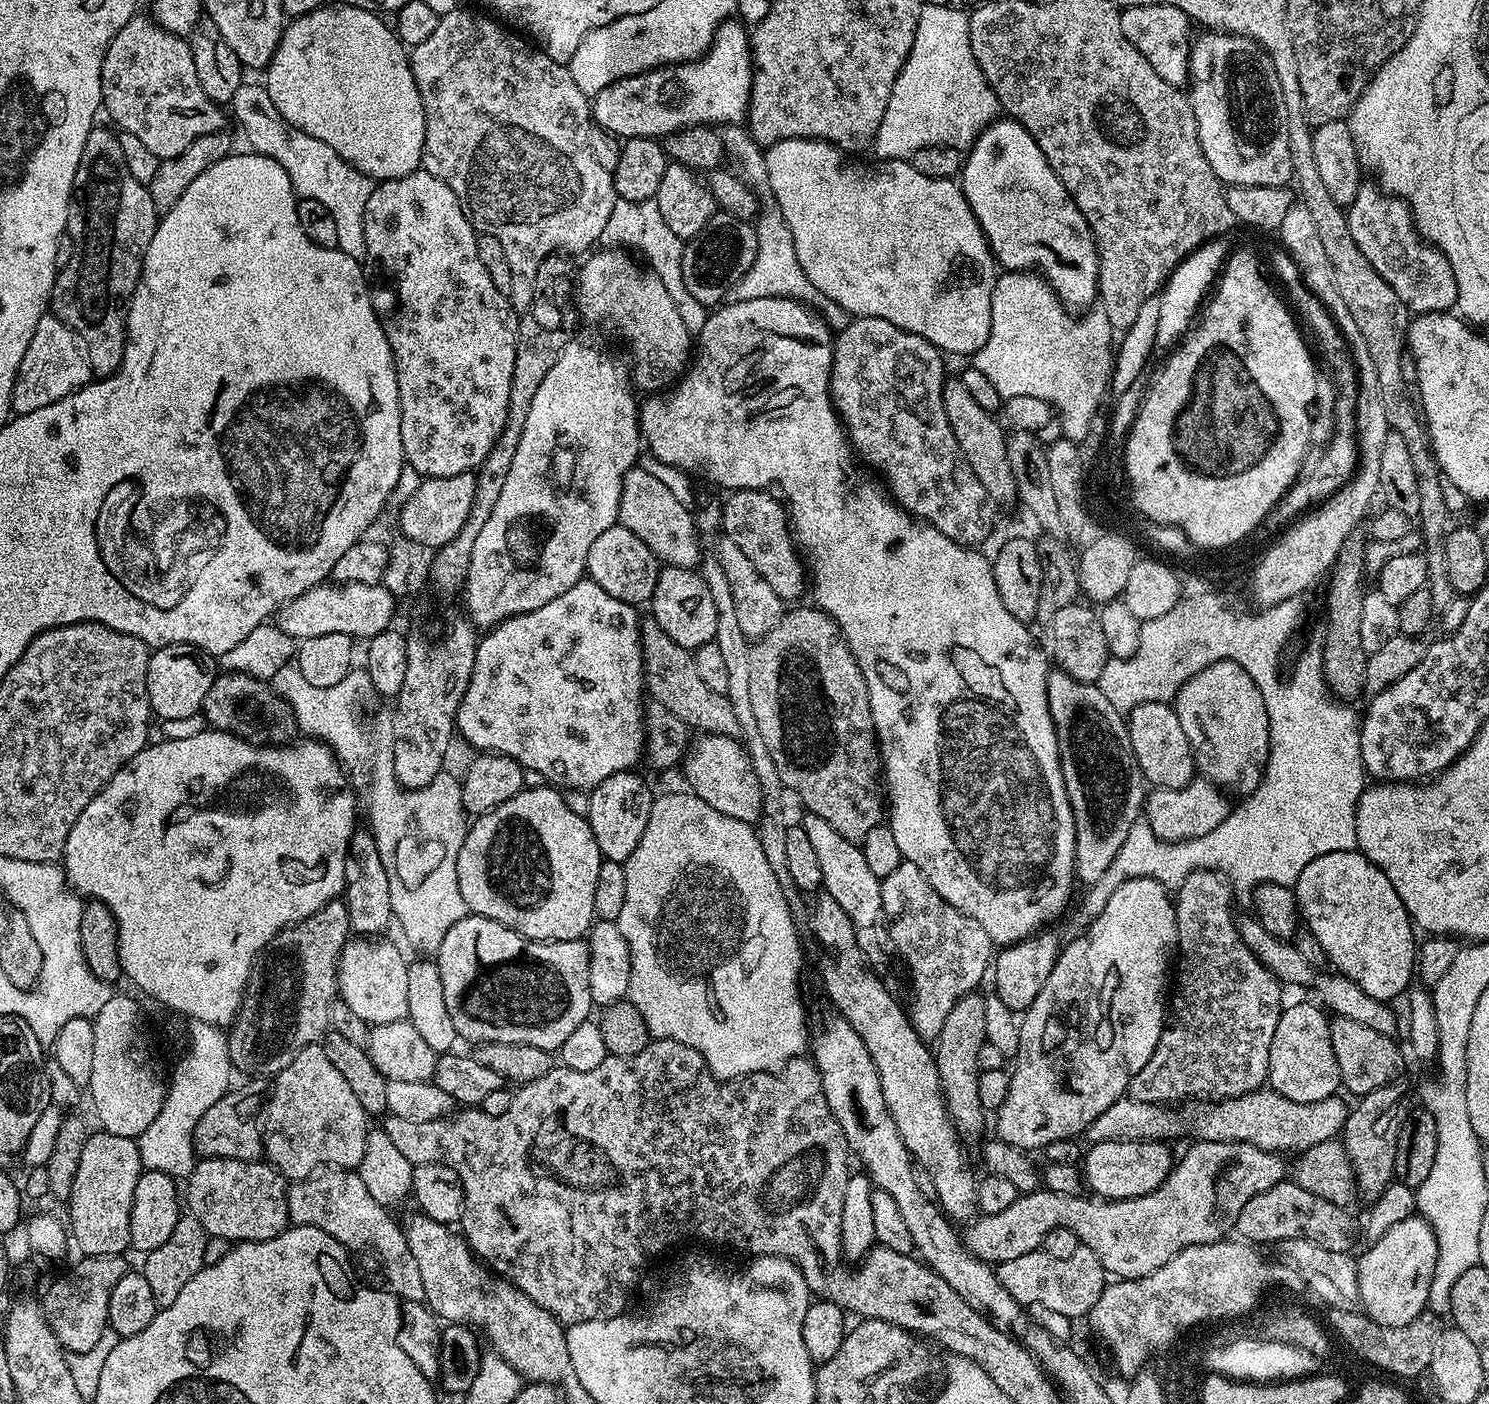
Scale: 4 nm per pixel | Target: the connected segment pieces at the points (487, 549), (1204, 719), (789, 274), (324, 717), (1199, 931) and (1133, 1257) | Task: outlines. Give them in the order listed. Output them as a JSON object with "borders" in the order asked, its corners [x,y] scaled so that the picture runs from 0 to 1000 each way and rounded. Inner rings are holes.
{"borders":[[[[382,244],[377,249],[375,258],[369,261],[367,269],[364,269],[364,275],[359,278],[359,283],[353,295],[353,303],[351,303],[351,312],[348,312],[348,321],[345,321],[345,326],[343,329],[343,338],[340,338],[340,343],[337,343],[337,352],[334,352],[334,358],[332,358],[332,363],[329,363],[329,369],[326,369],[326,375],[321,377],[321,384],[318,385],[318,392],[316,395],[314,411],[312,412],[310,425],[312,425],[312,429],[314,429],[314,441],[316,442],[320,448],[332,447],[338,442],[341,442],[344,439],[361,434],[361,432],[367,432],[367,429],[372,429],[375,423],[380,423],[383,417],[393,412],[394,395],[396,395],[396,389],[402,383],[402,380],[404,380],[404,377],[408,377],[410,375],[414,373],[419,339],[424,333],[428,333],[431,325],[430,292],[426,281],[428,281],[422,260],[416,259],[410,251],[405,251],[398,245]]],[[[819,470],[794,487],[788,504],[801,533],[803,549],[828,568],[839,566],[846,559],[852,542],[852,506],[842,483],[834,474]]],[[[520,147],[511,147],[506,157],[506,162],[509,170],[509,181],[502,195],[492,204],[491,213],[528,212],[529,214],[536,214],[538,217],[542,217],[545,222],[551,223],[559,237],[568,235],[568,232],[572,231],[574,227],[572,223],[561,217],[557,212],[555,212],[555,209],[552,209],[552,207],[549,207],[543,200],[536,187],[536,181],[533,181],[533,170],[531,167],[531,161],[528,161],[528,158],[525,155],[524,149]]],[[[198,472],[189,474],[189,477],[187,477],[187,480],[184,480],[184,483],[181,485],[183,491],[187,494],[188,496],[195,504],[196,504],[196,508],[199,509],[199,515],[201,521],[204,523],[208,523],[213,527],[217,527],[221,533],[226,537],[226,541],[228,542],[233,555],[235,556],[236,561],[239,565],[239,568],[241,575],[243,576],[243,581],[246,585],[246,589],[250,593],[251,600],[254,603],[254,608],[256,609],[257,617],[259,618],[259,623],[262,628],[262,645],[263,646],[263,651],[265,657],[269,657],[269,661],[271,663],[271,667],[274,669],[274,672],[277,675],[280,675],[280,679],[282,679],[292,679],[293,677],[297,674],[297,668],[300,668],[300,662],[302,662],[302,660],[305,660],[305,657],[308,657],[311,652],[313,652],[313,647],[312,645],[312,640],[310,637],[308,634],[308,620],[306,619],[306,615],[308,614],[308,608],[310,605],[312,602],[312,598],[314,593],[316,589],[315,582],[312,578],[312,572],[309,568],[309,556],[307,553],[304,553],[301,548],[296,548],[291,554],[291,557],[289,557],[286,560],[283,561],[271,561],[267,557],[267,554],[265,551],[265,538],[263,537],[263,528],[255,519],[252,519],[248,514],[244,513],[244,504],[242,501],[244,500],[244,496],[249,496],[251,495],[250,486],[247,482],[246,478],[244,475],[239,474],[236,476],[233,484],[227,486],[226,488],[222,489],[221,490],[216,491],[216,489],[210,489],[210,487],[206,486],[205,483],[203,483],[203,478],[199,475]]],[[[805,618],[803,621],[800,621],[799,624],[794,628],[794,631],[789,636],[788,643],[790,645],[790,671],[791,673],[791,687],[792,684],[792,690],[789,690],[788,692],[788,704],[790,701],[790,707],[786,707],[786,709],[786,720],[783,724],[783,729],[782,730],[782,733],[780,734],[780,736],[778,739],[778,745],[775,745],[775,751],[772,751],[772,756],[770,756],[770,759],[767,759],[767,762],[764,762],[764,765],[762,765],[760,766],[760,770],[758,771],[758,777],[757,780],[763,783],[766,783],[770,786],[775,786],[780,787],[786,787],[788,785],[792,785],[794,781],[811,781],[809,782],[823,782],[823,781],[829,781],[838,780],[840,778],[845,777],[845,776],[850,774],[851,768],[852,768],[852,757],[853,756],[853,742],[856,742],[856,734],[858,734],[858,725],[860,724],[860,722],[861,720],[861,714],[860,715],[860,705],[861,705],[861,701],[859,698],[857,697],[856,693],[851,689],[850,687],[847,685],[845,682],[843,681],[840,678],[839,675],[835,675],[835,671],[834,668],[832,667],[831,658],[831,656],[828,654],[827,656],[827,647],[825,645],[825,635],[828,635],[829,630],[827,627],[825,626],[824,624],[821,624],[819,621],[815,621],[813,618]]],[[[804,811],[802,815],[801,818],[796,819],[793,826],[792,824],[788,828],[787,835],[783,839],[783,842],[780,842],[780,845],[778,845],[778,848],[772,850],[767,850],[758,855],[742,855],[719,849],[689,849],[671,865],[656,865],[648,874],[651,875],[647,875],[647,886],[657,897],[662,897],[668,902],[673,899],[678,899],[678,896],[684,896],[686,893],[696,891],[700,887],[702,879],[705,879],[705,876],[715,875],[721,876],[727,888],[735,890],[735,896],[740,899],[745,910],[750,912],[770,910],[778,902],[782,902],[792,891],[799,887],[814,886],[817,883],[823,882],[829,875],[831,865],[834,865],[834,859],[837,859],[837,856],[842,853],[842,850],[848,850],[848,848],[853,848],[853,845],[863,840],[863,824],[859,821],[851,821],[834,813]]]]}

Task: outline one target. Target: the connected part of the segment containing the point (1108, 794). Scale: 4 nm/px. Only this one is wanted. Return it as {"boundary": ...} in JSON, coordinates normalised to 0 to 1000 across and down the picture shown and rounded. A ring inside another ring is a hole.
{"boundary":[[[707,477],[704,479],[704,488],[702,489],[702,494],[704,495],[704,502],[705,503],[705,511],[709,518],[709,528],[711,528],[711,534],[712,535],[712,548],[713,548],[713,554],[716,560],[716,566],[717,571],[720,575],[721,580],[721,588],[723,589],[723,620],[722,623],[729,627],[729,630],[733,631],[735,627],[740,625],[740,623],[743,623],[743,620],[745,617],[745,614],[748,614],[748,611],[751,608],[751,605],[754,605],[754,600],[756,600],[756,594],[759,591],[760,587],[764,586],[769,573],[770,568],[770,556],[766,551],[766,546],[763,545],[763,541],[760,539],[760,532],[759,531],[759,526],[758,525],[758,516],[756,511],[748,503],[745,503],[745,499],[743,498],[743,494],[740,494],[740,491],[736,487],[730,487],[729,486],[724,486],[724,483],[719,483],[719,480],[711,477]]]}

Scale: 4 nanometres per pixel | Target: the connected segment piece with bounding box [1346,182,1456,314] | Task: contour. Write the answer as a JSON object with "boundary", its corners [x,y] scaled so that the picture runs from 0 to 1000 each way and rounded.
{"boundary":[[[914,130],[912,141],[905,146],[904,153],[907,161],[907,170],[917,181],[917,187],[934,201],[934,207],[942,212],[946,223],[971,222],[977,220],[978,202],[974,187],[951,162],[951,157],[946,149],[946,143],[934,139],[926,130]]]}

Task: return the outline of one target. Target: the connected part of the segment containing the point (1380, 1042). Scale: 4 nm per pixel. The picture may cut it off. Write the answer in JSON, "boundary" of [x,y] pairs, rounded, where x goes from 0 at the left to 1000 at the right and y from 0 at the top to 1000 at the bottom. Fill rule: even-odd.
{"boundary":[[[895,723],[892,730],[893,742],[896,742],[896,754],[899,754],[899,765],[903,778],[909,778],[909,781],[913,782],[941,769],[944,747],[940,747],[935,738],[925,736],[907,725],[899,723]]]}

